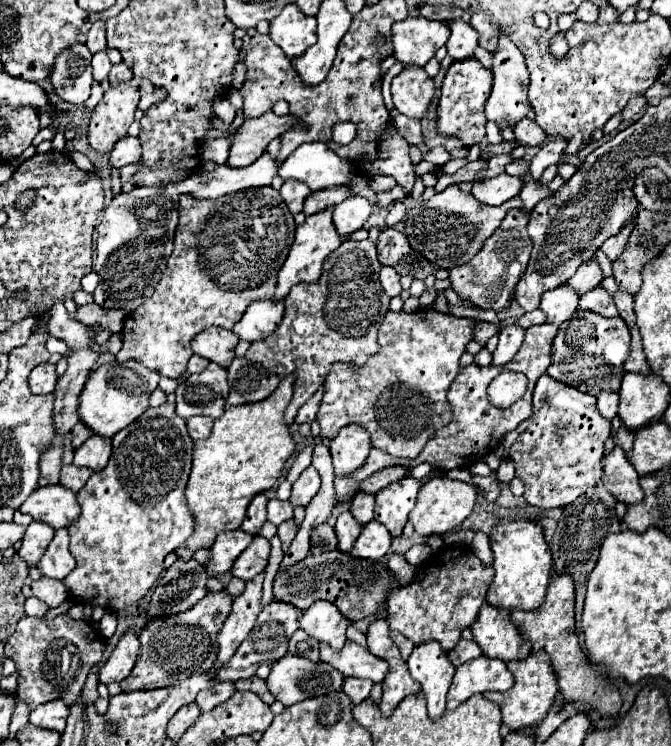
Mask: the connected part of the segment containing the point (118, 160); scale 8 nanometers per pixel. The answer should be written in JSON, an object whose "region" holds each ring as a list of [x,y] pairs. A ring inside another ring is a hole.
{"region":[[[125,136],[121,138],[115,148],[111,150],[111,166],[113,168],[123,168],[131,162],[139,162],[141,160],[141,144],[139,144],[139,138],[131,138],[131,136]]]}

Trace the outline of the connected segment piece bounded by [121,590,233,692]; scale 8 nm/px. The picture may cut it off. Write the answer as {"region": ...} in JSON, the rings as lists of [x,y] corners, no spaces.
{"region":[[[225,590],[209,592],[209,596],[201,598],[193,608],[189,608],[189,612],[183,612],[181,616],[169,616],[165,622],[153,620],[153,624],[145,626],[139,636],[141,652],[137,664],[121,682],[121,688],[125,692],[163,688],[173,684],[173,680],[177,680],[181,674],[193,674],[209,668],[217,654],[217,632],[229,614],[231,602],[233,598]]]}

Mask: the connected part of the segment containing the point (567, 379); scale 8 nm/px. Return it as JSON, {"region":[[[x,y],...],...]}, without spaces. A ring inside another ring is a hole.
{"region":[[[575,310],[575,314],[569,320],[565,320],[565,324],[561,324],[559,334],[553,340],[553,362],[547,368],[547,374],[591,396],[597,396],[601,390],[617,392],[625,374],[623,364],[629,356],[629,342],[629,328],[619,316],[605,318],[589,310]]]}

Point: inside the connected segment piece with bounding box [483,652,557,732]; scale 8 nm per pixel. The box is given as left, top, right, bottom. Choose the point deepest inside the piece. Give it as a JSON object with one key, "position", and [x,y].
{"position":[524,706]}

